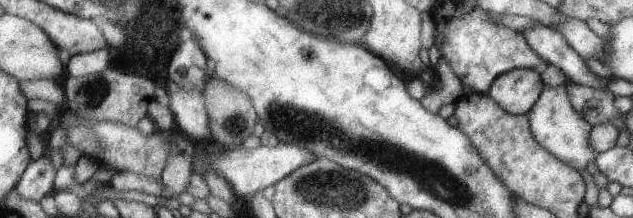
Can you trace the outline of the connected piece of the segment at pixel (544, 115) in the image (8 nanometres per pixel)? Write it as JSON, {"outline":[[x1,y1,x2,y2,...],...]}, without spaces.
{"outline":[[565,85,557,88,545,87,534,106,526,114,531,136,534,136,541,147,555,158,563,160,567,166,577,171,584,170,589,162,595,160,597,153,589,146,589,132,592,127,571,108]]}

